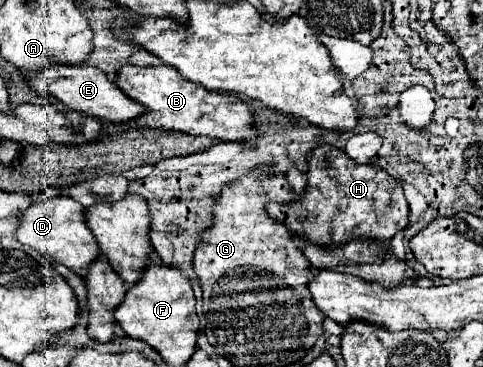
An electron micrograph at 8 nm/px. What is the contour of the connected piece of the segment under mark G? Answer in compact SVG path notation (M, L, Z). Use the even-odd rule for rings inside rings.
M256 172L240 178L238 182L224 188L222 196L216 200L214 206L214 226L206 230L204 242L196 248L194 254L194 270L202 292L208 290L210 282L220 280L222 274L230 274L238 268L258 268L270 270L270 274L284 274L290 270L302 270L310 278L310 262L298 254L298 246L294 246L294 238L290 232L274 222L268 212L268 202L296 202L298 194L288 186L284 176L276 178L260 178Z

